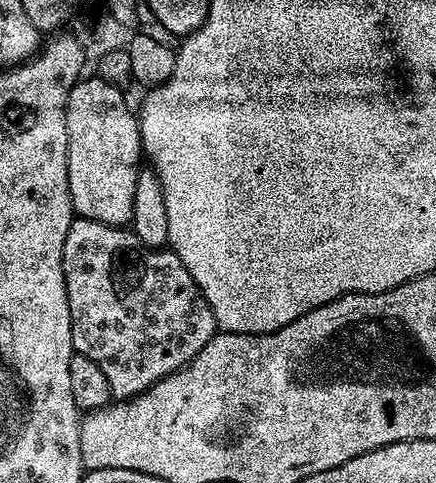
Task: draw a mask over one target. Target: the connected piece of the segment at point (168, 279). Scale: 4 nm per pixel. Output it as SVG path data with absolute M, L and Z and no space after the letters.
M82 218L72 219L69 226L69 234L65 234L65 250L63 251L63 273L65 274L65 286L69 298L69 318L71 319L71 346L78 355L91 360L105 376L105 382L112 397L119 402L127 402L144 392L156 387L169 376L176 375L180 370L186 369L190 360L200 359L203 356L205 346L211 343L211 339L217 335L217 325L213 318L213 310L207 304L207 300L201 294L197 282L193 282L193 274L185 270L185 262L177 258L170 247L162 248L145 247L130 227L118 224L102 224Z

